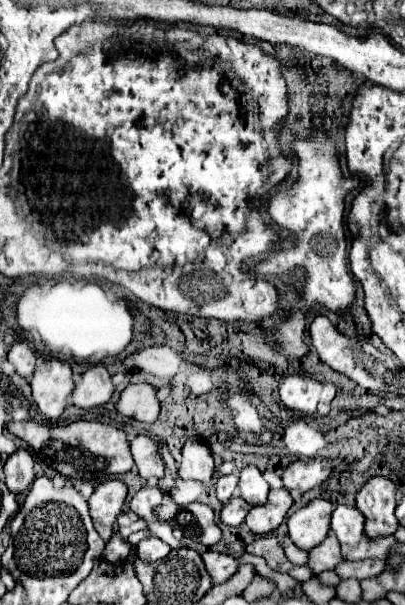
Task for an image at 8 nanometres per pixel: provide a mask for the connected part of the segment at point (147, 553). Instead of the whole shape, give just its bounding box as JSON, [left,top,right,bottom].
[137,537,171,563]

